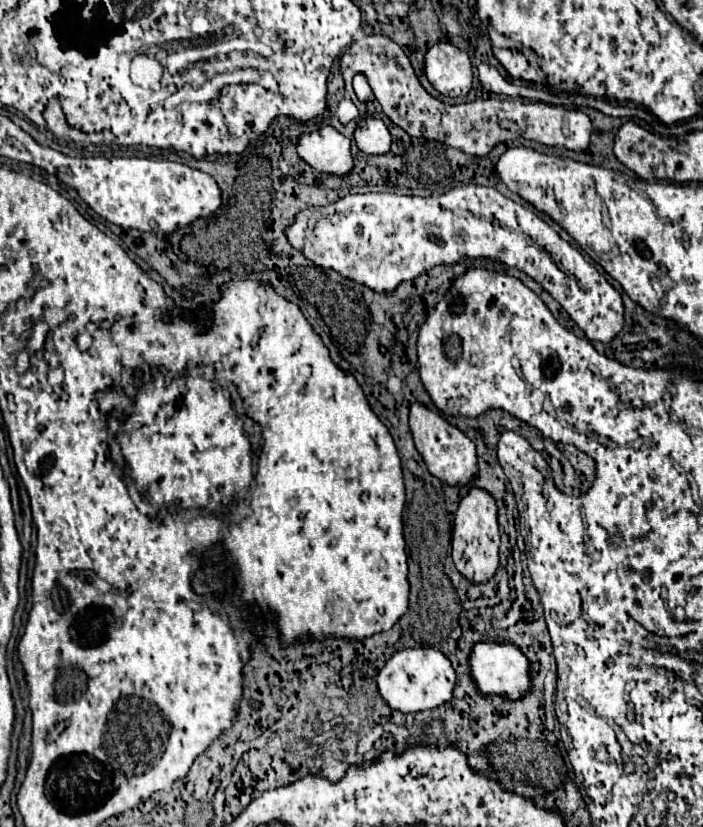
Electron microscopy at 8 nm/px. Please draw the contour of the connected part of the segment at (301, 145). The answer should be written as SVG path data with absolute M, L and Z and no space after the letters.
M331 125L303 135L297 143L299 157L315 171L325 175L347 175L353 169L351 139L335 131Z

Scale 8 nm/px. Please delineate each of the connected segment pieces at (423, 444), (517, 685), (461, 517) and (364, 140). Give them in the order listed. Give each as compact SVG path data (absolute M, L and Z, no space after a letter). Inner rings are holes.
M421 403L411 405L411 415L409 415L409 427L415 439L415 447L421 453L427 469L431 475L441 479L447 485L469 485L473 477L477 477L479 467L477 467L477 449L473 441L461 433L457 427L449 425L439 413L429 411Z
M491 641L477 643L473 647L469 663L471 663L471 677L483 695L505 695L507 693L509 699L517 699L521 693L525 695L531 689L529 661L515 645L491 643ZM501 665L505 665L505 667L501 667ZM517 691L519 691L519 695L517 695Z
M473 487L467 497L459 503L455 513L455 527L453 527L453 563L457 571L467 577L471 583L487 583L497 567L499 567L499 525L497 525L497 505L495 499L483 491Z
M367 117L355 129L357 147L367 155L385 155L391 149L391 133L377 117Z

